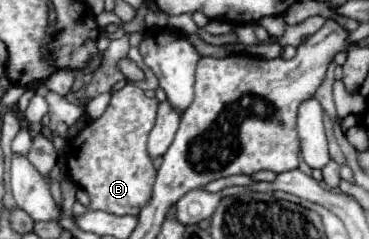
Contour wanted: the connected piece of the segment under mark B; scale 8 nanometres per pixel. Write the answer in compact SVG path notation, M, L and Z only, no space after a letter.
M127 83L123 89L115 91L111 95L111 101L105 109L105 113L89 121L83 131L79 131L73 139L69 139L69 153L67 153L67 173L75 185L87 191L91 203L89 209L101 209L113 215L139 215L141 207L149 201L149 195L153 191L155 183L155 167L153 161L147 153L147 137L149 131L155 125L155 115L157 115L157 99L145 97L143 89L139 89L133 83Z

